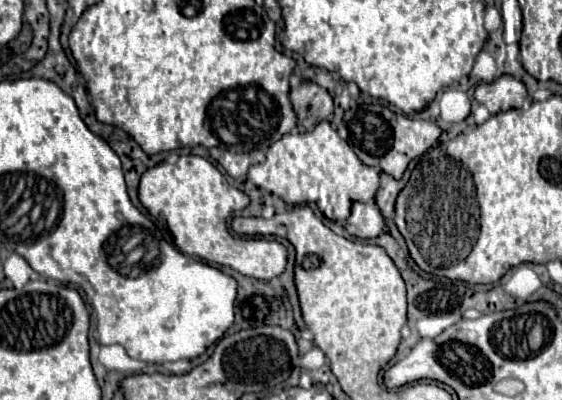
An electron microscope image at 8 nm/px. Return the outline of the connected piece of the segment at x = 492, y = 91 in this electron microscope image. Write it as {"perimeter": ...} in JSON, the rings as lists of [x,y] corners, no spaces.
{"perimeter":[[[501,76],[489,84],[479,84],[473,96],[491,114],[497,114],[511,108],[521,108],[527,98],[527,88],[513,76]]]}

